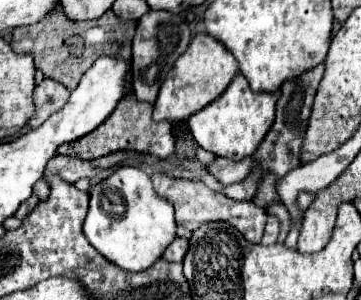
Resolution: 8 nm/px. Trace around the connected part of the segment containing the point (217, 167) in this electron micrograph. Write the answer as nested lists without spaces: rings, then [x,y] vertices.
[[[251,155],[251,157],[245,157],[241,161],[231,161],[231,159],[225,159],[225,157],[217,157],[209,167],[207,167],[223,185],[231,185],[231,183],[237,183],[237,181],[243,181],[251,169],[259,169],[259,161]]]

